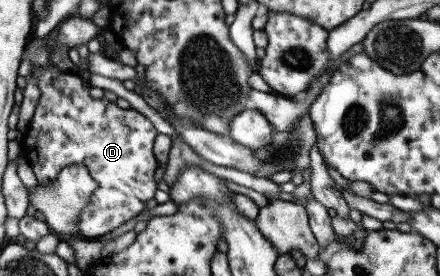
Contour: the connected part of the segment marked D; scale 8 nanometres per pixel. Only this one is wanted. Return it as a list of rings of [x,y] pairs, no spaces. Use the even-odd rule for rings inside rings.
[[[69,16],[62,21],[55,37],[55,43],[51,48],[45,43],[46,38],[29,38],[26,43],[22,60],[30,60],[33,64],[30,74],[40,70],[37,76],[37,86],[40,90],[40,97],[35,105],[33,116],[27,124],[26,130],[20,142],[20,153],[22,158],[27,161],[33,171],[37,184],[51,184],[51,180],[58,176],[58,172],[68,165],[81,165],[88,170],[91,180],[95,182],[95,191],[91,193],[88,203],[82,208],[78,216],[78,234],[79,237],[86,240],[94,240],[111,232],[123,222],[137,216],[144,210],[145,203],[154,198],[154,192],[157,190],[157,184],[154,182],[153,175],[158,167],[152,154],[152,145],[156,138],[156,131],[152,124],[144,118],[135,109],[121,109],[115,105],[115,102],[107,101],[104,98],[95,99],[89,94],[91,86],[85,80],[81,80],[79,75],[65,74],[65,71],[58,68],[47,67],[47,57],[52,50],[60,44],[66,44],[73,48],[76,44],[86,44],[89,40],[97,36],[99,27],[89,19],[81,19],[77,16]]]

